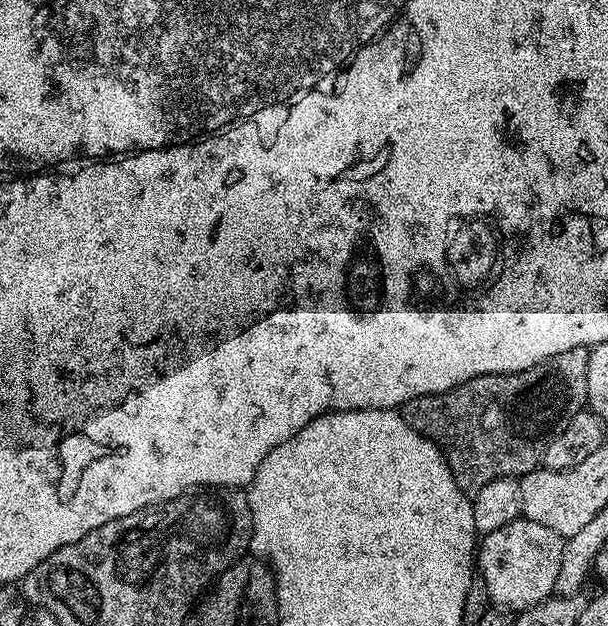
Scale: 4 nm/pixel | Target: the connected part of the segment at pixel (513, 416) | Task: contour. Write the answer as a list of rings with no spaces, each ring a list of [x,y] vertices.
[[[574,348],[520,372],[478,376],[450,388],[448,392],[418,396],[402,405],[401,415],[413,430],[442,447],[459,489],[474,494],[481,490],[481,486],[489,486],[489,482],[518,478],[542,465],[545,446],[549,446],[564,424],[587,408],[588,374],[588,349]]]

